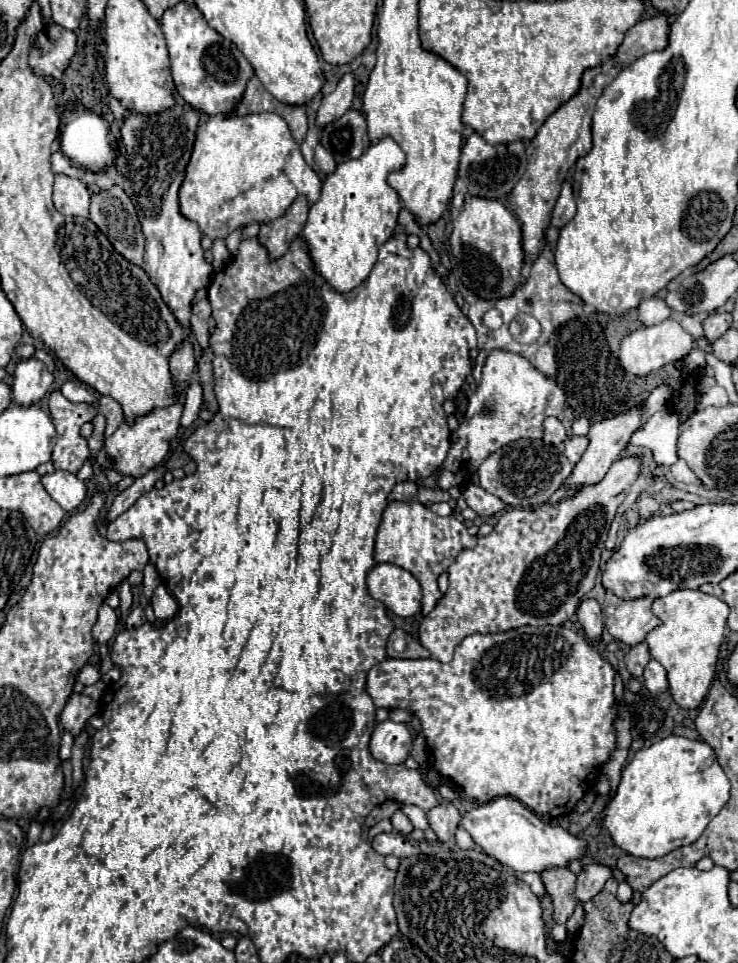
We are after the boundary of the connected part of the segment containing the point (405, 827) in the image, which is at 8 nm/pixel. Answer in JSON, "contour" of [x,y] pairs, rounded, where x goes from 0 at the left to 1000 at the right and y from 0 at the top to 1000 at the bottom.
{"contour":[[[541,841],[541,843],[535,843],[533,847],[530,847],[530,856],[533,856],[533,860],[538,862],[538,864],[543,864],[543,866],[549,866],[549,868],[554,868],[557,864],[560,864],[560,856],[557,856],[557,852]]]}

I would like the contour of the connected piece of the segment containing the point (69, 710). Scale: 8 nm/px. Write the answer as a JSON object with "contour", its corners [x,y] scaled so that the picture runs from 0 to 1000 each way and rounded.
{"contour":[[[96,721],[96,725],[91,727],[83,739],[83,752],[99,766],[104,766],[112,760],[118,748],[131,739],[134,739],[134,731],[126,725],[115,721]]]}

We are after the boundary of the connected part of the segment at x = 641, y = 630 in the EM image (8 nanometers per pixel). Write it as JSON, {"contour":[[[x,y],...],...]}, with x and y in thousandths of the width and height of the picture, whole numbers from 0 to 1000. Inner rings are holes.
{"contour":[[[833,617],[820,619],[820,652],[822,656],[850,671],[860,671],[874,665],[877,656],[890,652],[896,644],[882,636],[882,621],[866,621],[847,625]]]}

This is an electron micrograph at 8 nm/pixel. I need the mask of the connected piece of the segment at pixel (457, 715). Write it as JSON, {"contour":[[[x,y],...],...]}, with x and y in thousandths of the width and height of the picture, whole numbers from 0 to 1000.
{"contour":[[[709,650],[701,654],[679,656],[679,658],[638,658],[633,660],[619,673],[617,681],[608,690],[592,687],[587,683],[579,685],[541,685],[541,683],[524,683],[505,692],[497,702],[497,719],[505,725],[505,731],[511,735],[533,737],[533,735],[554,735],[560,739],[573,756],[573,762],[579,766],[579,775],[587,783],[587,798],[603,806],[611,808],[619,816],[630,820],[633,827],[649,831],[649,833],[665,833],[676,827],[695,827],[698,831],[709,833],[714,839],[720,839],[730,847],[760,847],[771,837],[782,835],[782,831],[795,822],[798,814],[809,808],[812,795],[825,787],[828,779],[833,777],[833,758],[831,758],[831,692],[776,652],[768,650]]]}

